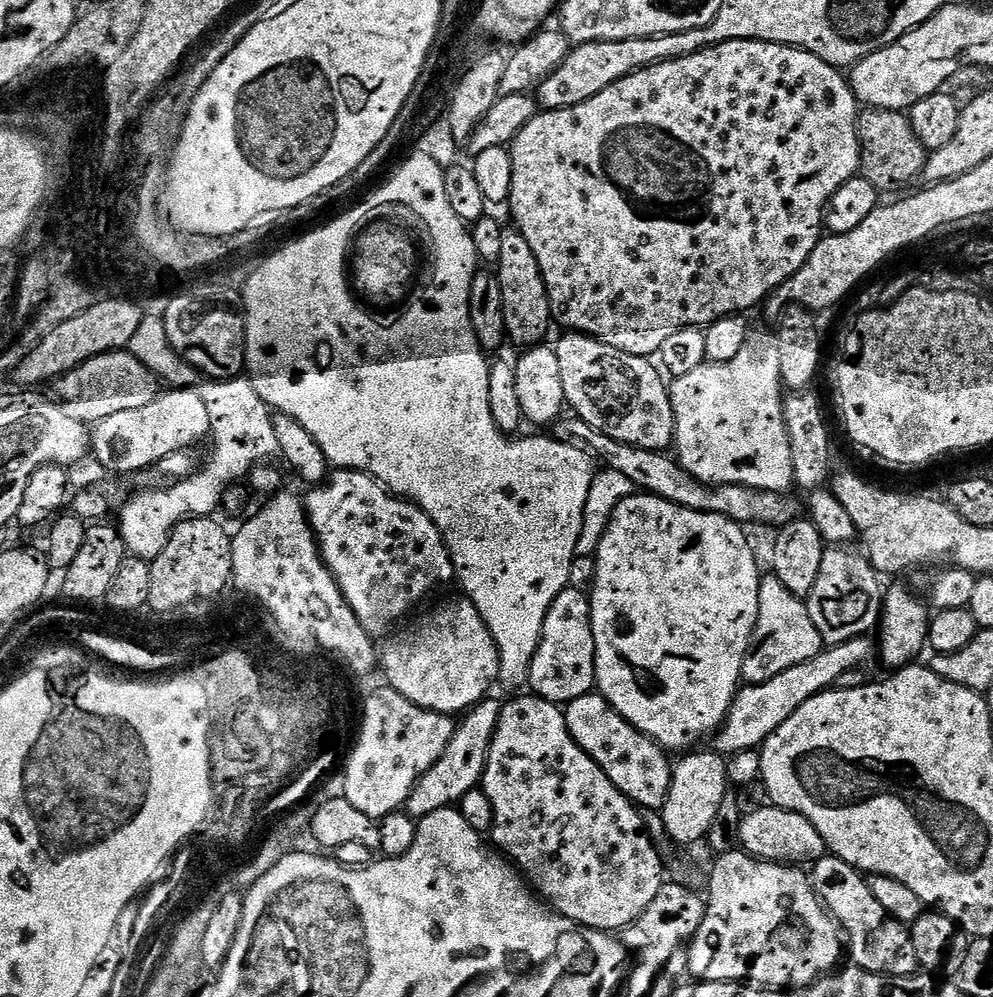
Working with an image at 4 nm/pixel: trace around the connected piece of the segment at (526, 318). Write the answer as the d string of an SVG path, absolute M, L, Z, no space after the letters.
M515 226L505 227L502 234L502 258L494 266L494 275L498 286L502 290L502 315L506 317L506 330L508 340L516 343L520 350L527 350L545 343L548 336L548 327L553 327L554 317L552 307L548 301L546 282L542 278L542 270L538 266L538 258L534 258L534 252L530 250L526 240L522 238L520 231Z

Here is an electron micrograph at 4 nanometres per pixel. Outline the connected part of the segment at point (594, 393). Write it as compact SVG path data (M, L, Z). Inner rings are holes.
M584 333L564 335L554 347L569 409L595 431L621 443L655 452L671 449L676 438L676 415L661 369L651 359L615 350Z

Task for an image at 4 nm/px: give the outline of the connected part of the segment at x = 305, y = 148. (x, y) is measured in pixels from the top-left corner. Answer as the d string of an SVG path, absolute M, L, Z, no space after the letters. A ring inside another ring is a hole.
M310 56L281 61L248 80L236 93L233 109L233 139L247 170L251 169L255 176L264 176L264 180L276 180L276 184L292 184L292 180L304 180L308 172L316 172L324 164L324 156L332 152L332 144L336 144L339 135L340 112L336 102L340 102L340 94L336 92L336 84L340 86Z

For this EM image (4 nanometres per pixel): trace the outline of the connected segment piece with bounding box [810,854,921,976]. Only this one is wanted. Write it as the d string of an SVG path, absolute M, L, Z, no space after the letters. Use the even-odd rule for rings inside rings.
M825 854L811 865L812 886L824 907L831 912L846 937L846 948L852 951L851 963L867 972L883 972L886 976L911 976L921 967L914 950L911 931L899 924L870 894L870 886L859 868L850 866L842 858Z

